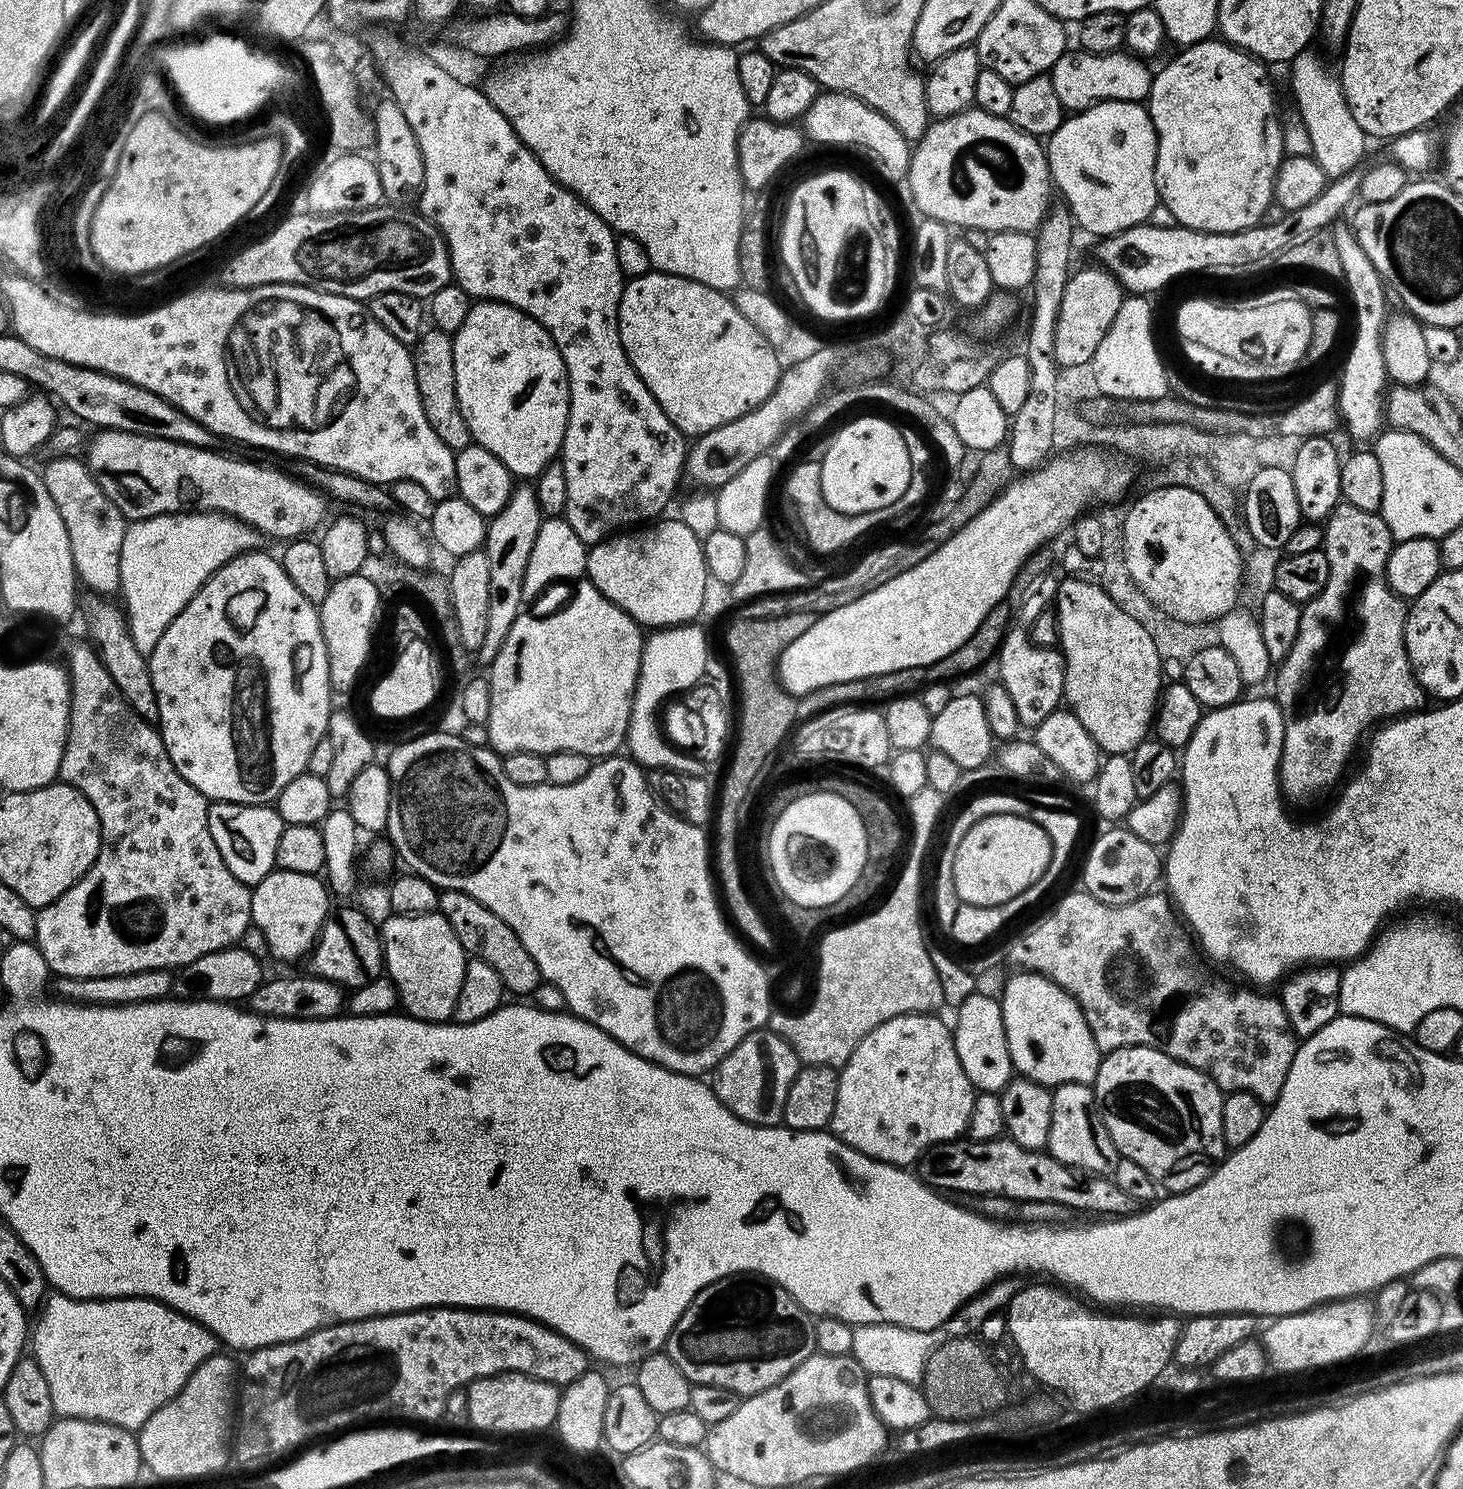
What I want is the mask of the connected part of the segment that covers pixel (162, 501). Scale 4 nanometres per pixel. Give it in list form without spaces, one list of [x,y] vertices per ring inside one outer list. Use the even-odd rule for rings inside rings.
[[[106,428],[97,431],[95,435],[93,440],[91,437],[87,441],[86,463],[98,486],[102,486],[106,498],[110,498],[114,506],[118,506],[120,513],[129,522],[155,516],[169,516],[171,512],[186,512],[192,509],[197,512],[219,512],[232,516],[243,524],[249,524],[261,537],[273,536],[274,539],[280,540],[279,542],[307,537],[316,527],[319,529],[325,523],[325,497],[311,484],[295,475],[287,476],[280,468],[255,464],[252,460],[239,460],[236,456],[223,456],[212,448],[195,448],[182,442],[130,434],[117,428]]]

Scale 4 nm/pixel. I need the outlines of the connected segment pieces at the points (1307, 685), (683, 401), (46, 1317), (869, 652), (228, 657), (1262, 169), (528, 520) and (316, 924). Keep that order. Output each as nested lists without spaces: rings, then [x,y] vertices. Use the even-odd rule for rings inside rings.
[[[1341,503],[1332,510],[1331,515],[1326,520],[1322,550],[1330,562],[1330,578],[1326,578],[1326,586],[1322,586],[1322,594],[1318,594],[1313,600],[1309,600],[1307,604],[1301,607],[1298,636],[1294,638],[1294,644],[1290,646],[1290,654],[1286,654],[1286,658],[1279,661],[1274,672],[1274,680],[1276,676],[1274,699],[1280,707],[1280,713],[1284,719],[1284,741],[1280,754],[1280,790],[1289,801],[1312,800],[1315,796],[1322,795],[1327,788],[1334,787],[1333,789],[1335,789],[1345,775],[1344,767],[1347,766],[1348,759],[1355,754],[1356,747],[1358,747],[1358,752],[1369,729],[1395,717],[1407,716],[1410,712],[1421,711],[1425,707],[1425,690],[1418,682],[1415,672],[1412,671],[1412,664],[1408,660],[1408,651],[1404,645],[1404,621],[1408,618],[1409,605],[1404,597],[1398,595],[1390,587],[1387,578],[1384,576],[1384,567],[1392,553],[1393,543],[1390,526],[1386,526],[1386,522],[1380,517],[1379,512],[1358,510],[1358,506]]]
[[[655,270],[648,272],[645,276],[633,276],[625,283],[624,293],[620,296],[620,309],[616,321],[620,327],[620,337],[622,346],[626,350],[626,358],[634,366],[638,378],[642,378],[642,382],[646,382],[646,390],[650,390],[650,394],[654,394],[654,402],[658,402],[658,406],[662,406],[662,410],[666,410],[666,418],[670,418],[670,422],[674,422],[674,426],[678,426],[678,430],[683,432],[685,437],[695,438],[718,426],[726,426],[730,422],[742,418],[758,407],[766,398],[770,398],[770,394],[780,380],[782,363],[780,364],[779,358],[776,357],[777,349],[769,344],[766,338],[762,338],[762,334],[758,334],[758,330],[754,330],[754,326],[750,326],[750,322],[746,322],[746,318],[742,318],[735,303],[717,288]]]
[[[52,1294],[47,1297],[46,1303],[39,1309],[40,1321],[35,1321],[34,1331],[30,1336],[30,1352],[42,1366],[42,1374],[46,1374],[46,1382],[50,1386],[50,1402],[54,1402],[56,1416],[70,1420],[97,1420],[113,1424],[119,1428],[138,1430],[148,1419],[150,1414],[154,1414],[166,1402],[173,1400],[186,1386],[190,1374],[206,1362],[206,1358],[217,1355],[218,1341],[208,1328],[204,1328],[198,1321],[184,1316],[181,1312],[176,1312],[170,1306],[166,1306],[157,1300],[147,1300],[141,1296],[131,1296],[130,1298],[118,1298],[117,1300],[72,1300],[69,1296]]]
[[[1078,446],[1071,450],[1057,451],[1055,454],[1049,456],[1039,468],[1033,468],[1031,472],[1017,475],[1010,484],[1006,485],[1006,487],[997,494],[980,514],[971,518],[970,522],[966,522],[966,526],[959,529],[949,540],[935,545],[931,554],[926,558],[916,560],[902,574],[890,578],[890,582],[882,582],[882,586],[870,590],[862,598],[858,598],[846,606],[838,606],[833,612],[825,612],[817,615],[815,619],[813,619],[810,630],[806,630],[806,634],[794,638],[794,642],[790,642],[790,646],[784,648],[784,652],[778,661],[778,679],[780,685],[782,685],[793,698],[800,698],[800,696],[811,697],[819,688],[834,686],[842,682],[850,682],[858,678],[888,675],[896,671],[904,671],[908,674],[918,668],[928,668],[931,664],[938,663],[940,659],[946,658],[948,654],[953,654],[954,650],[957,650],[958,647],[962,646],[964,642],[975,634],[975,631],[981,626],[983,619],[990,613],[990,610],[994,609],[995,604],[1005,601],[1005,596],[1010,590],[1011,583],[1014,582],[1019,568],[1023,566],[1032,554],[1040,547],[1054,541],[1052,539],[1054,539],[1063,528],[1065,531],[1073,520],[1085,515],[1085,513],[1091,509],[1088,507],[1090,507],[1095,500],[1116,500],[1131,486],[1132,472],[1126,465],[1119,464],[1112,456],[1086,451],[1088,450]]]
[[[253,550],[236,556],[226,566],[222,566],[201,586],[198,594],[190,598],[186,610],[166,626],[158,646],[154,646],[152,655],[147,657],[148,669],[154,682],[154,694],[158,698],[158,731],[164,740],[166,750],[182,778],[190,782],[209,801],[226,804],[263,804],[271,805],[282,794],[287,783],[305,772],[310,752],[320,739],[327,737],[328,720],[332,717],[334,689],[330,682],[330,662],[326,654],[326,642],[322,638],[320,613],[317,605],[311,604],[299,591],[294,582],[290,582],[286,570],[275,555],[267,556],[264,550]]]
[[[1223,38],[1204,39],[1177,52],[1177,56],[1161,72],[1157,71],[1153,75],[1150,94],[1146,101],[1156,131],[1156,195],[1159,203],[1164,204],[1166,210],[1170,210],[1170,214],[1174,214],[1177,225],[1181,228],[1193,228],[1199,232],[1241,232],[1247,228],[1255,228],[1260,223],[1266,206],[1274,202],[1272,191],[1282,159],[1281,153],[1276,149],[1278,142],[1283,138],[1282,120],[1276,117],[1276,96],[1268,85],[1269,69],[1265,61],[1257,60],[1249,52],[1243,52],[1240,48],[1227,44]]]
[[[520,482],[513,487],[508,495],[506,506],[496,516],[487,521],[488,533],[484,535],[483,551],[490,562],[490,599],[486,605],[486,638],[482,638],[482,646],[475,649],[474,656],[484,663],[484,666],[491,666],[498,650],[502,650],[502,642],[506,642],[506,634],[510,634],[510,626],[514,626],[516,619],[522,615],[520,604],[525,603],[522,594],[522,578],[526,574],[526,562],[530,562],[530,550],[534,550],[534,538],[538,538],[542,513],[538,506],[536,489],[531,483]]]
[[[274,870],[266,878],[262,878],[260,884],[252,888],[252,923],[255,931],[264,935],[268,948],[280,960],[300,960],[309,955],[316,946],[316,939],[320,937],[320,931],[324,925],[324,919],[330,915],[328,908],[329,889],[325,881],[319,875],[294,874],[293,872],[281,872]]]

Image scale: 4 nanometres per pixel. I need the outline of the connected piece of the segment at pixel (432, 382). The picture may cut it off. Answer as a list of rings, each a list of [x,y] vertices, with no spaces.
[[[431,326],[425,327],[411,349],[414,366],[414,382],[418,382],[418,398],[422,398],[422,410],[426,410],[426,422],[446,442],[453,454],[461,452],[474,441],[470,434],[470,426],[466,426],[466,418],[462,418],[462,410],[458,406],[458,394],[454,386],[454,346],[449,333]]]

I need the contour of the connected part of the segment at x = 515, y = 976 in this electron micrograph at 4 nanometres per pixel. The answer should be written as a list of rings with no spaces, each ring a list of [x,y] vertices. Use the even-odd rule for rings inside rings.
[[[444,890],[440,892],[438,911],[446,918],[446,922],[450,922],[450,926],[454,926],[454,934],[458,934],[458,942],[462,942],[465,953],[494,966],[494,970],[498,970],[498,978],[502,978],[505,989],[511,995],[512,992],[516,995],[513,997],[528,998],[533,995],[542,983],[538,966],[534,958],[530,958],[530,950],[522,946],[518,934],[514,934],[514,930],[510,930],[510,926],[506,926],[506,922],[502,922],[502,918],[494,914],[494,910],[482,906],[482,902],[470,898],[470,894]]]

